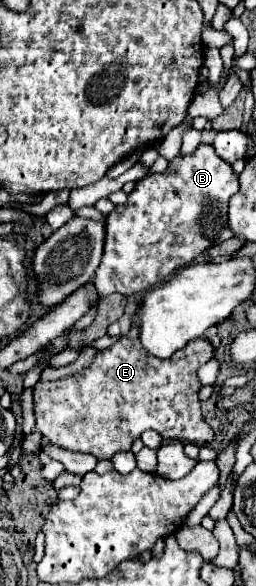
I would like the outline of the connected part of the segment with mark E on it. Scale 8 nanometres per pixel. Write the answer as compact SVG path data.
M133 325L127 335L121 335L121 339L103 351L97 351L91 365L75 375L43 383L39 381L35 385L33 397L35 397L35 415L37 415L37 431L69 449L79 453L91 453L97 459L111 459L117 451L129 451L131 443L147 429L153 429L163 435L163 441L181 441L181 443L211 443L213 431L201 417L201 405L199 405L199 389L201 381L197 377L197 369L213 359L215 349L207 339L193 339L185 349L173 353L169 359L157 359L155 355L147 353L147 349L139 341L139 329Z

